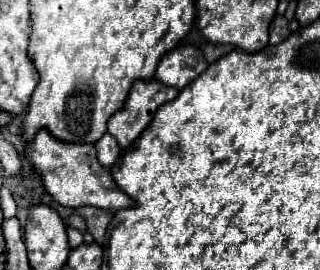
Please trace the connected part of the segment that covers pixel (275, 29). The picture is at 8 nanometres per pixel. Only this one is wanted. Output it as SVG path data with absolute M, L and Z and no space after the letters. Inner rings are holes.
M275 16L275 20L271 22L271 28L269 28L269 36L271 36L269 44L273 44L273 46L289 36L289 26L283 16Z

